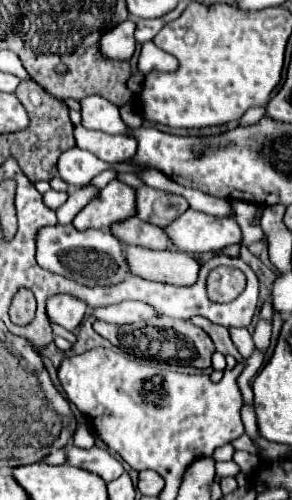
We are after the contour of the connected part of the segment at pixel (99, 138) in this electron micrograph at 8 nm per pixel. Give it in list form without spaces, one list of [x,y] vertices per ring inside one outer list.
[[[82,125],[74,129],[76,145],[94,153],[98,159],[106,163],[124,163],[130,161],[136,153],[136,139],[132,135],[108,135],[102,131],[90,131]]]

